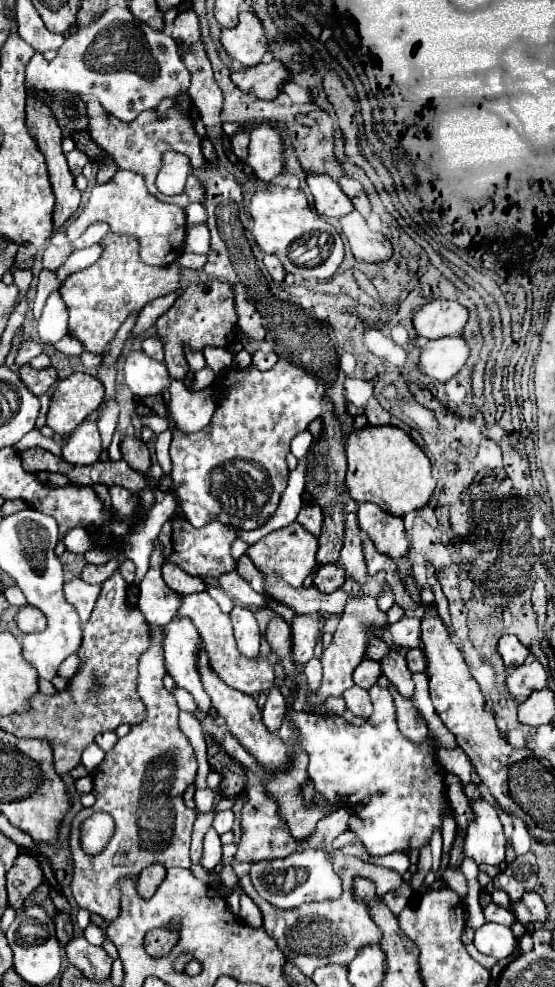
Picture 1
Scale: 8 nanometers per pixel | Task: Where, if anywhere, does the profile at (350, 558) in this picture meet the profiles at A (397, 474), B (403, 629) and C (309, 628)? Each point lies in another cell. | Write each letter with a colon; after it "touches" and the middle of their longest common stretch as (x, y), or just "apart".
A: touches (352, 497)
B: apart
C: apart

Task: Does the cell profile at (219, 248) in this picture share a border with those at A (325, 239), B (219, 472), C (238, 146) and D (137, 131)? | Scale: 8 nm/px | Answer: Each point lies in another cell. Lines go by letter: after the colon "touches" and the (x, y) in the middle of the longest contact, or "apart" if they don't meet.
A: touches (251, 232)
B: touches (291, 361)
C: apart
D: touches (202, 183)

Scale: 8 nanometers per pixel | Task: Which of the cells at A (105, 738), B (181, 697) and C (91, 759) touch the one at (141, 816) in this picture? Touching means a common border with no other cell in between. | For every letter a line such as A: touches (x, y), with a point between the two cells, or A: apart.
A: touches (113, 746)
B: touches (175, 700)
C: touches (99, 764)

